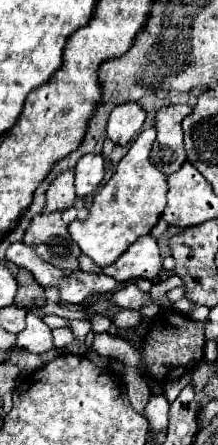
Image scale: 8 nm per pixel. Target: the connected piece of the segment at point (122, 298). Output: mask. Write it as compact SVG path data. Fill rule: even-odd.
M134 283L124 285L114 293L114 305L120 309L140 309L146 301L152 301L148 293L142 293Z

